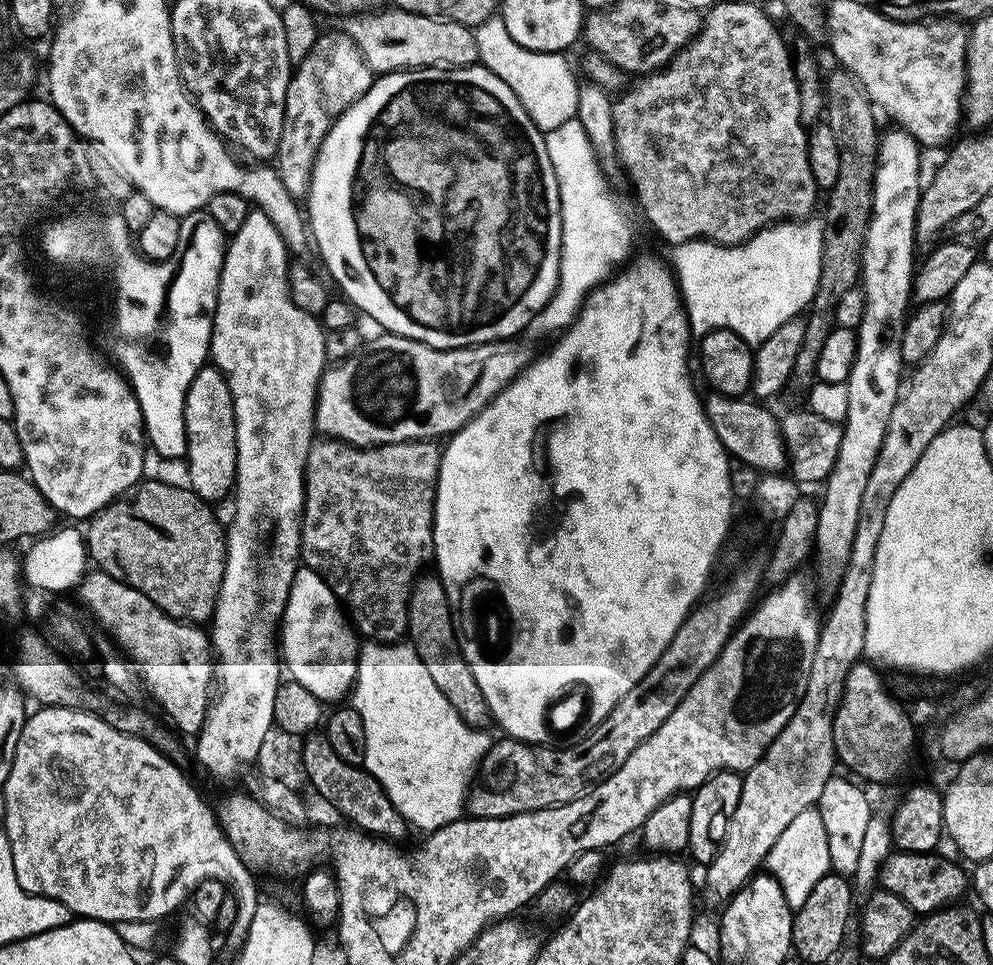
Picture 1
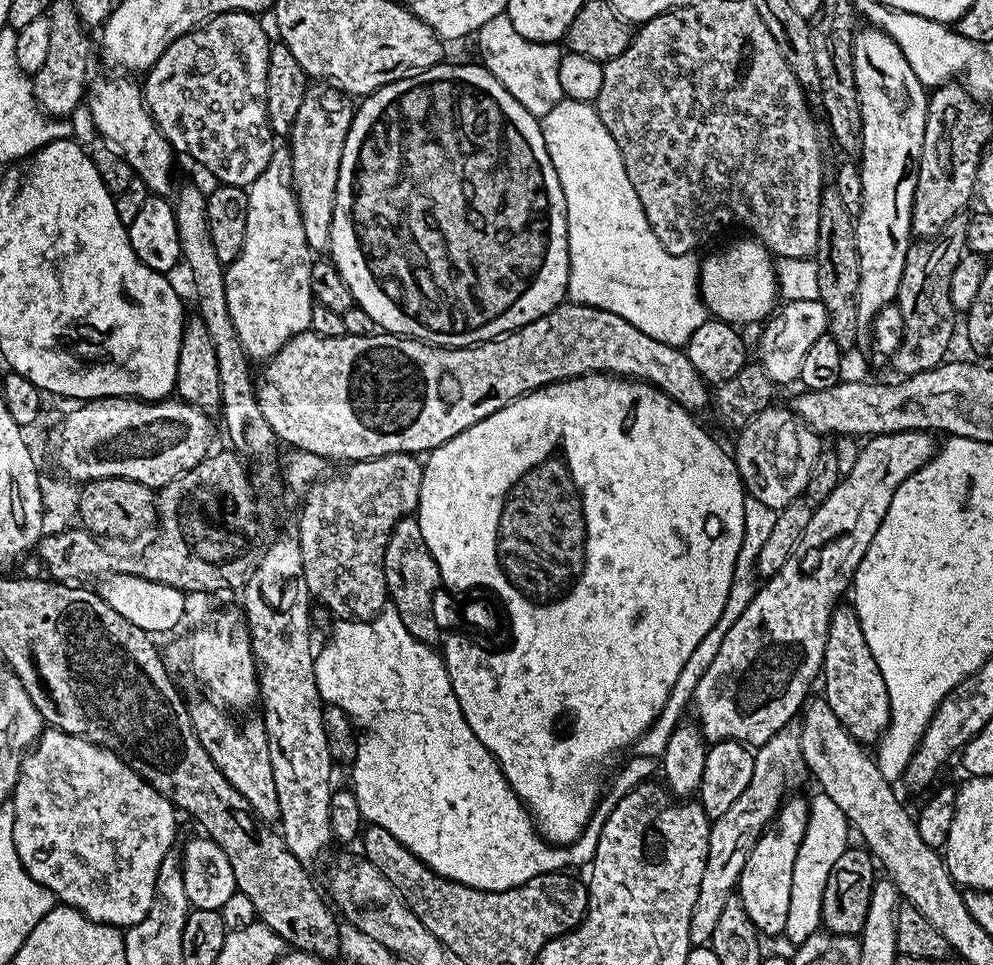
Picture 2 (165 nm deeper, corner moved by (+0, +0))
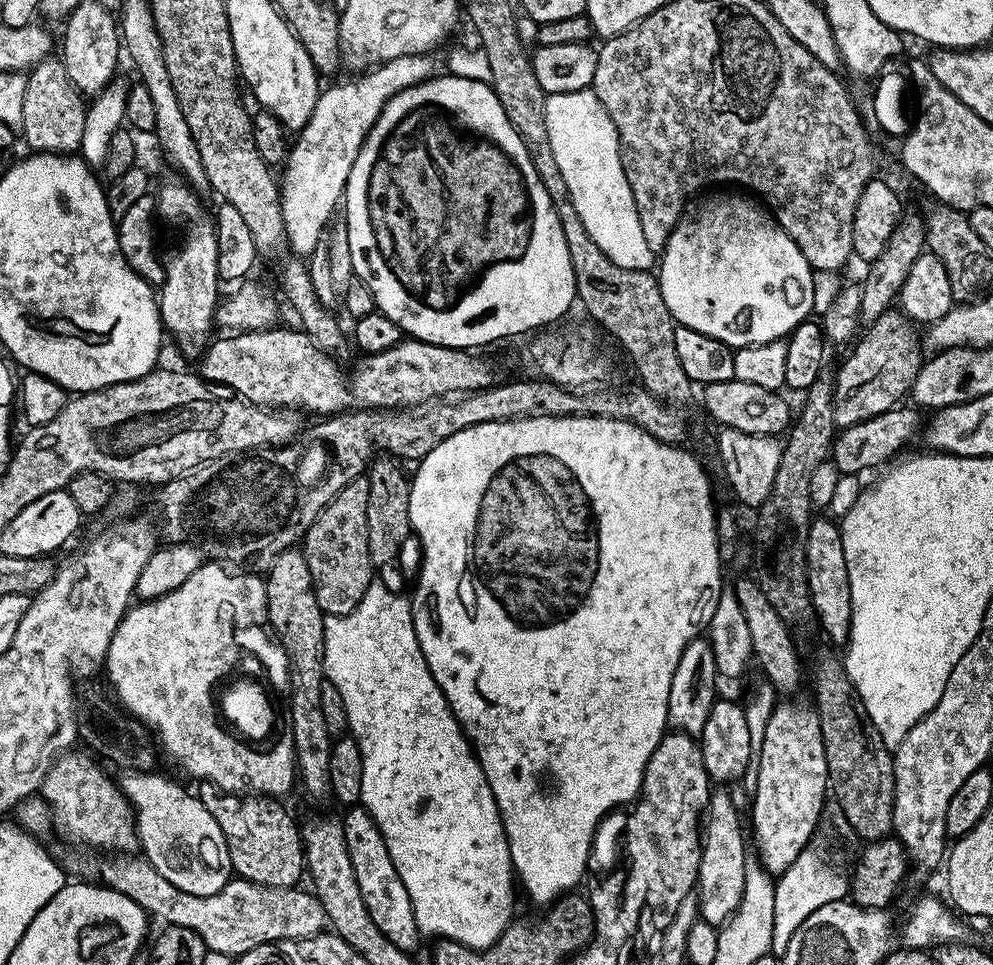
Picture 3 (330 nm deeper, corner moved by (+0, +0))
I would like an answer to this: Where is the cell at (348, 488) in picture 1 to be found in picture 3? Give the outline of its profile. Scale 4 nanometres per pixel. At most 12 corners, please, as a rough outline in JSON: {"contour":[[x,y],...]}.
{"contour":[[350,482],[302,541],[318,606],[345,616],[374,579],[368,482]]}

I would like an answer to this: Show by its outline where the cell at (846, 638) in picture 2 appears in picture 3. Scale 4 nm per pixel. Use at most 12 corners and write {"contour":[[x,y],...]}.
{"contour":[[839,527],[806,538],[812,611],[832,646],[848,643],[850,574]]}

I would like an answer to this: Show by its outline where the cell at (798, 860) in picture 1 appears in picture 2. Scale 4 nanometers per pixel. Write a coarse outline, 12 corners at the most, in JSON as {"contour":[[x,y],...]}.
{"contour":[[824,792],[809,799],[783,935],[821,927],[822,891],[849,847],[847,817]]}

